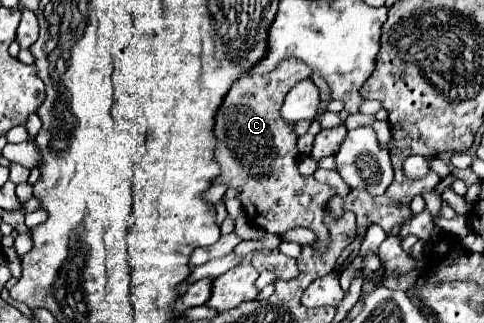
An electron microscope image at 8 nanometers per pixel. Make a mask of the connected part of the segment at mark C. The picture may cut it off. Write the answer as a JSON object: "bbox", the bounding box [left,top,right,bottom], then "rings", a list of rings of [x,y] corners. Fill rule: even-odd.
{"bbox":[212,60,336,254],"rings":[[[288,60],[282,62],[278,72],[270,72],[270,76],[242,76],[230,86],[214,116],[214,158],[220,164],[220,176],[212,184],[240,190],[238,200],[244,204],[246,218],[260,230],[280,236],[296,226],[310,228],[316,234],[316,242],[311,247],[314,252],[324,254],[330,244],[330,232],[324,224],[324,204],[336,192],[320,184],[314,176],[302,176],[298,172],[300,154],[296,150],[296,136],[292,126],[278,118],[282,96],[310,74],[306,64]]]}

